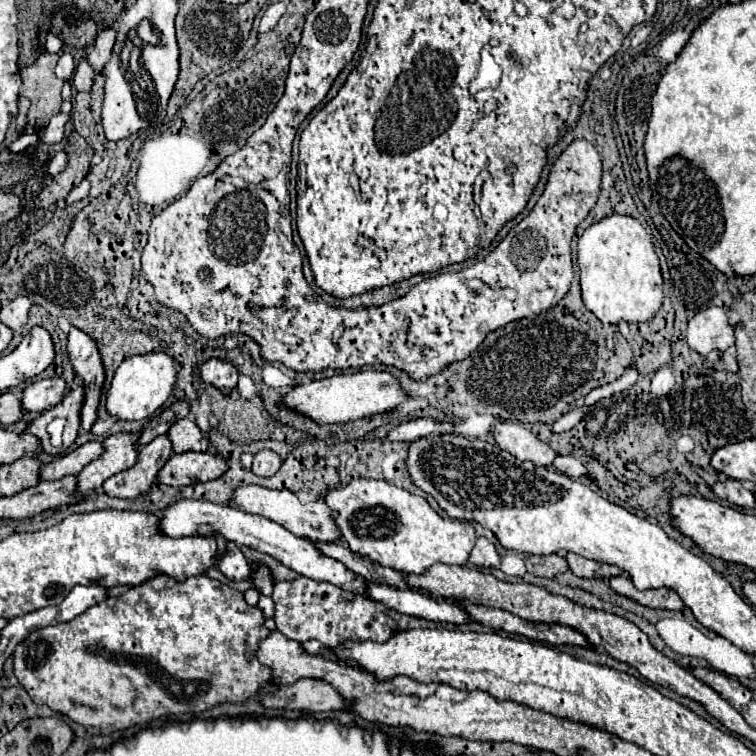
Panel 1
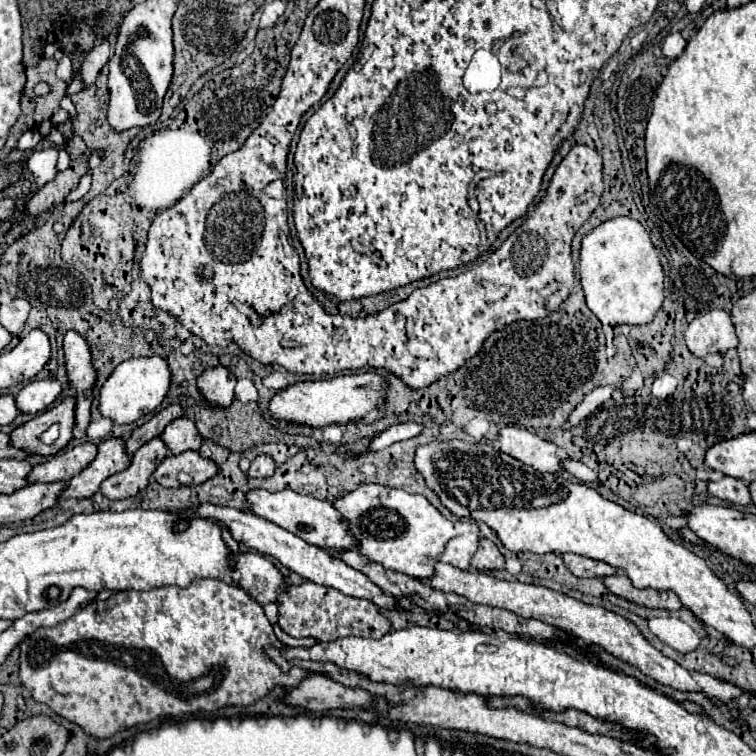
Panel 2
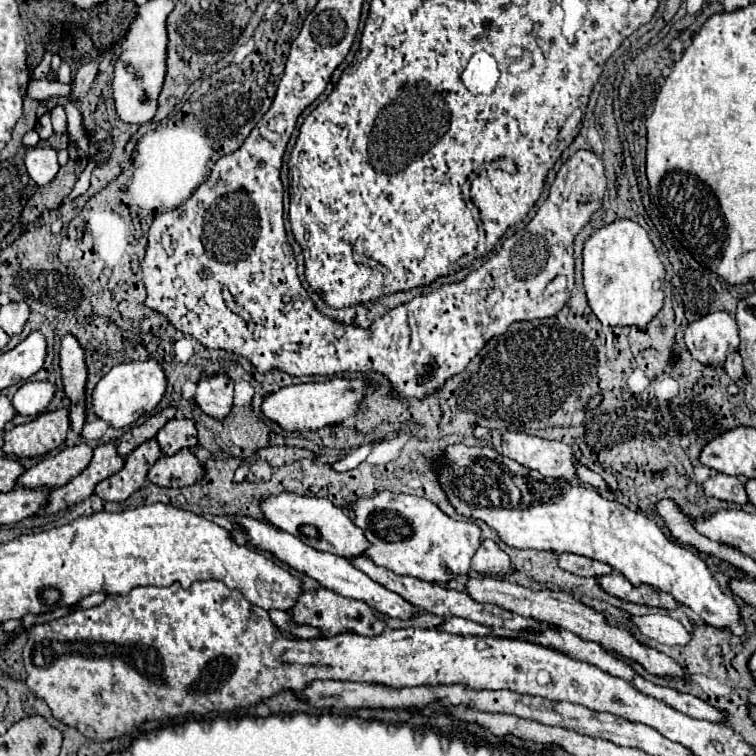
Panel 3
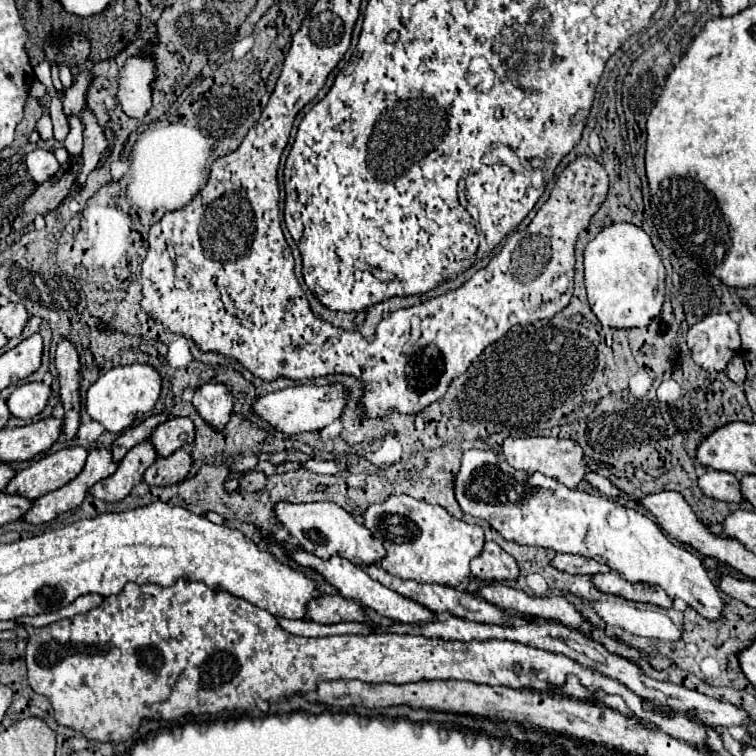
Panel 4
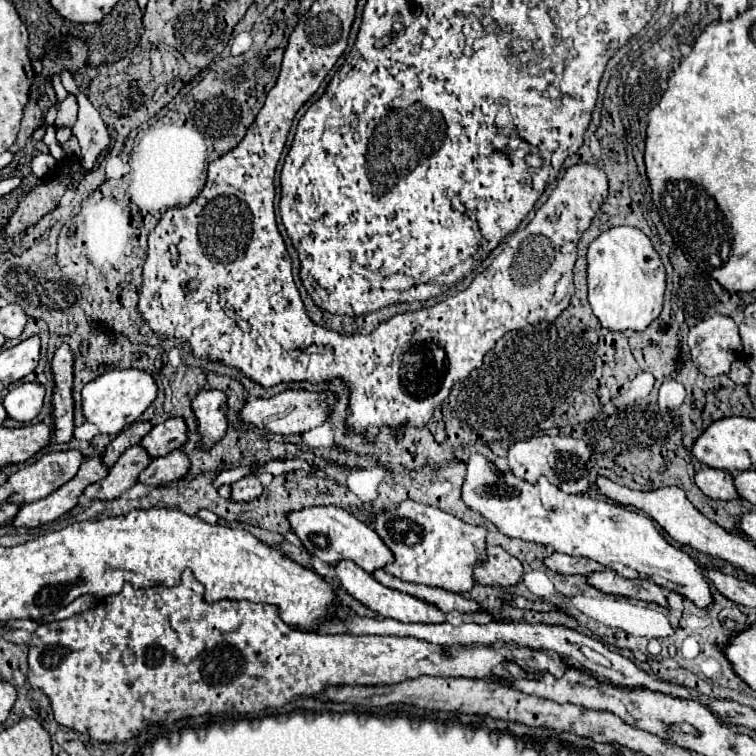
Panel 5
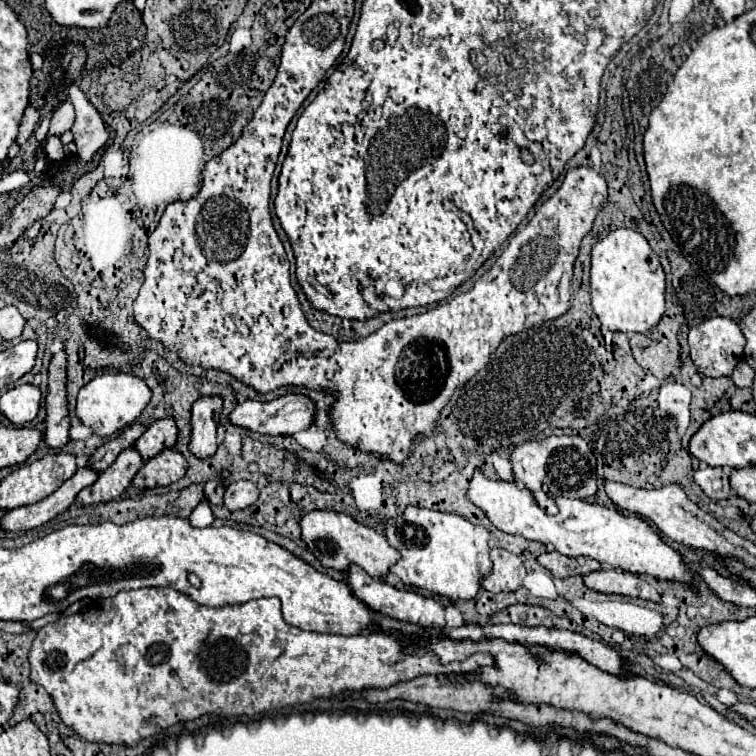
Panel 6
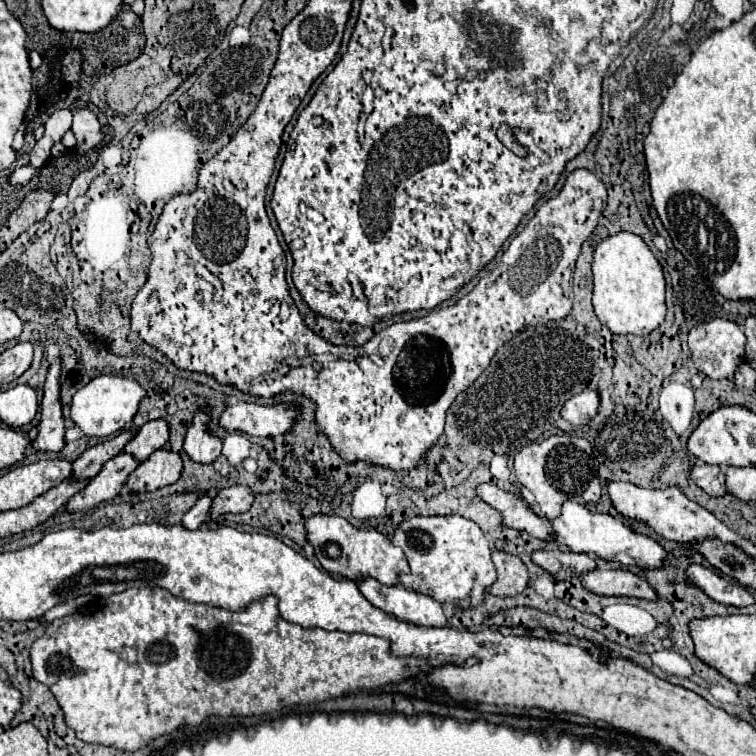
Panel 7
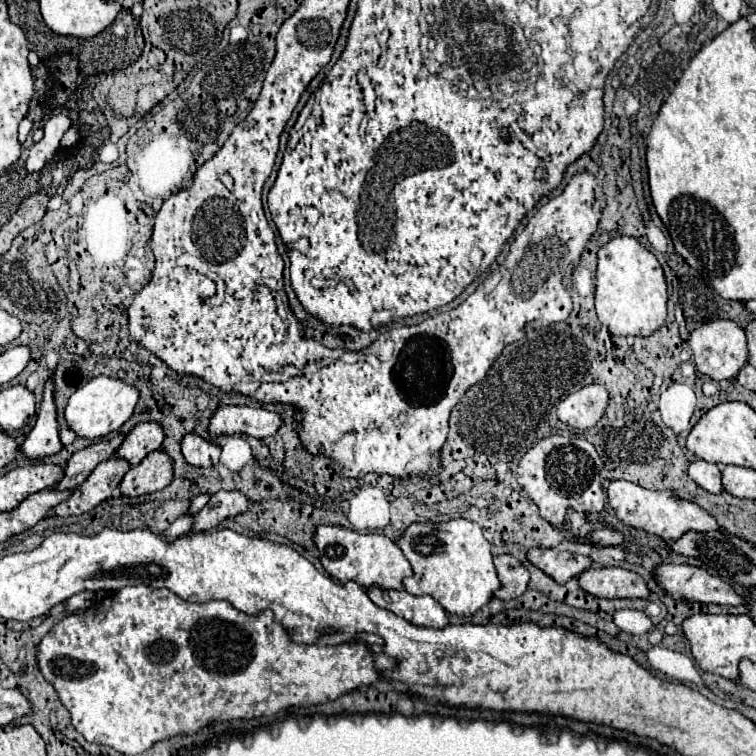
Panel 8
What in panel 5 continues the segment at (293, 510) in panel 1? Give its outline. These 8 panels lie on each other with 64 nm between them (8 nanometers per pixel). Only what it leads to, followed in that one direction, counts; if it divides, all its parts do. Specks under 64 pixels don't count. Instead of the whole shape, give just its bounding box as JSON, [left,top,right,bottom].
[290,506,394,572]

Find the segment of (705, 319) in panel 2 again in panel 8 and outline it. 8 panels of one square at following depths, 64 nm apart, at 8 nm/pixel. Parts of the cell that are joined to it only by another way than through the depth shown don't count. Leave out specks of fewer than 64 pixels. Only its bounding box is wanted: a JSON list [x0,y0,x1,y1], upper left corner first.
[688,320,748,382]

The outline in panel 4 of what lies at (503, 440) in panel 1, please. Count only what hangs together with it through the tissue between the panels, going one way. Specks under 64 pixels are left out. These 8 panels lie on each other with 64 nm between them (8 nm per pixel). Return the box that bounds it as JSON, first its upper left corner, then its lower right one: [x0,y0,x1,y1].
[504,438,588,488]

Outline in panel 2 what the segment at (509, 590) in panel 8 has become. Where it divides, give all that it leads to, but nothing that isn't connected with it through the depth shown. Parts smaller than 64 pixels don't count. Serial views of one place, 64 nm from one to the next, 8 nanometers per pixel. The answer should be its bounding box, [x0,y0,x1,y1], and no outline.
[470,538,504,572]

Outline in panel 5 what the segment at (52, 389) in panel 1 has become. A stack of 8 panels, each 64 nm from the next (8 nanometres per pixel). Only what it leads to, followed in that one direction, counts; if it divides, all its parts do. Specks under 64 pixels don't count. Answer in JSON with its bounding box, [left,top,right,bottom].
[2,384,44,424]

